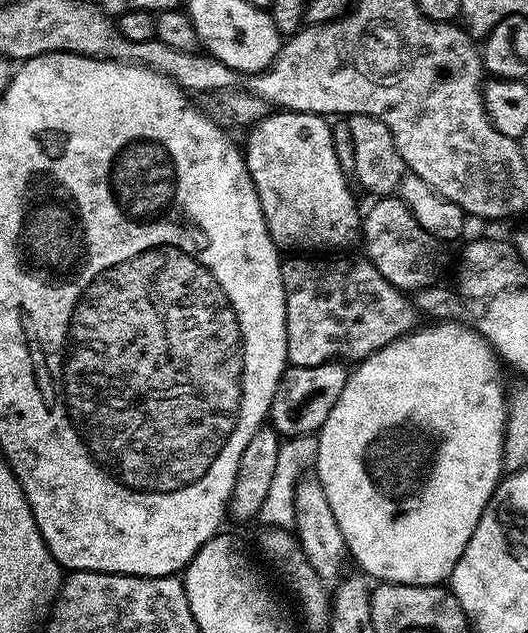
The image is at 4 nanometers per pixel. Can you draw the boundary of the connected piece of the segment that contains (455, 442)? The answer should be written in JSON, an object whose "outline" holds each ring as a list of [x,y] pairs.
{"outline":[[[441,319],[436,323],[429,323],[424,327],[418,328],[416,331],[407,334],[405,337],[393,341],[387,347],[383,347],[379,351],[375,351],[364,361],[360,362],[350,372],[347,383],[343,387],[343,395],[339,395],[339,403],[335,403],[335,407],[331,407],[331,415],[327,415],[327,423],[323,423],[323,427],[316,434],[317,439],[317,460],[315,462],[315,475],[323,483],[323,491],[327,491],[327,503],[331,503],[331,511],[335,515],[335,520],[339,522],[339,531],[343,531],[343,539],[345,547],[350,558],[357,560],[356,568],[360,572],[368,575],[370,578],[376,579],[381,583],[391,585],[441,585],[448,582],[449,576],[453,574],[455,563],[459,563],[459,555],[463,555],[463,551],[467,547],[467,543],[471,539],[471,535],[475,531],[475,527],[479,523],[479,519],[483,515],[483,511],[487,507],[487,503],[491,499],[491,495],[497,490],[497,483],[503,476],[503,466],[505,463],[505,414],[507,412],[507,389],[503,384],[501,386],[501,368],[502,362],[497,356],[497,350],[485,340],[482,333],[477,332],[476,328],[460,325],[459,322],[453,321],[457,319]]]}

